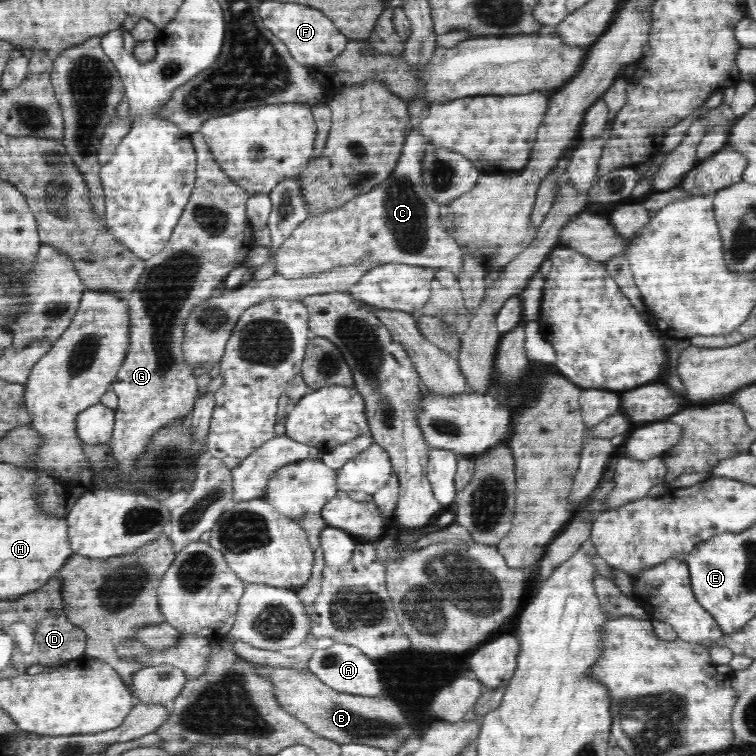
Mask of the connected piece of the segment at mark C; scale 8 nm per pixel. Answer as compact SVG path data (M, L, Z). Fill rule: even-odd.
M412 127L396 168L384 182L336 210L303 220L276 251L276 273L298 280L338 266L396 263L448 269L458 277L463 272L464 252L439 217L442 206L428 196L423 184L421 160L427 143Z

